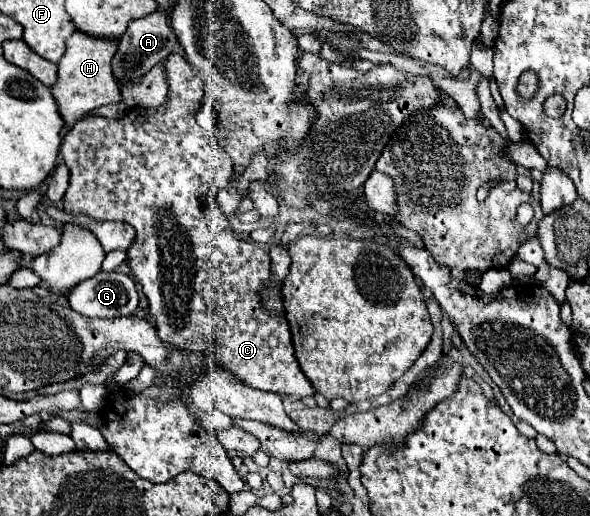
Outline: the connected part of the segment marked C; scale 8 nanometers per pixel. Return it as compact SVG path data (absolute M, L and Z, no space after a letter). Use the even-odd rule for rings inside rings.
M169 54L163 66L169 86L165 104L145 110L131 108L117 120L85 116L65 134L61 162L69 166L71 184L63 198L63 210L99 222L127 222L137 230L133 246L127 250L127 264L135 272L135 280L143 286L161 342L181 352L203 354L211 348L211 352L219 354L221 368L237 374L249 388L299 398L315 396L315 388L295 358L285 312L269 312L263 304L263 288L271 282L271 258L257 244L241 242L213 200L219 190L231 186L233 176L233 160L215 136L217 110L213 104L203 104L203 82L193 77L181 54ZM213 340L219 342L215 350Z

